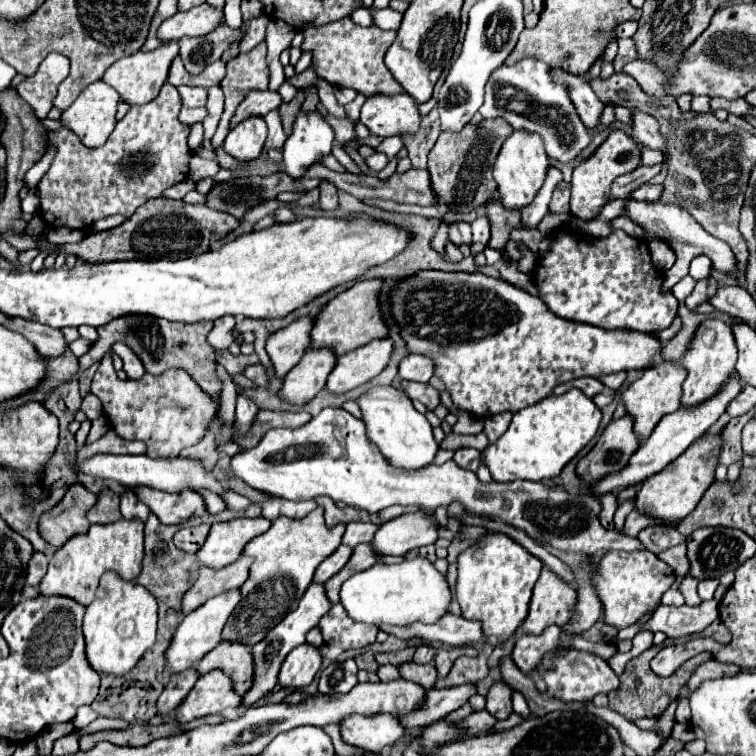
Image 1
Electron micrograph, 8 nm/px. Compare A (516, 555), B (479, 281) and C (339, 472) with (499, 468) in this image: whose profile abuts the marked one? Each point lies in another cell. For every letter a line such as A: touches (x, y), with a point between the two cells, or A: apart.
A: apart
B: touches (532, 405)
C: touches (516, 480)

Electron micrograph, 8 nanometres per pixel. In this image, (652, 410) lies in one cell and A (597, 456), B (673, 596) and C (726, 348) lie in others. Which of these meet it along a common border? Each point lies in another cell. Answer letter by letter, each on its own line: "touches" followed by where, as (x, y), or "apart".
A: touches (633, 426)
B: apart
C: touches (682, 382)

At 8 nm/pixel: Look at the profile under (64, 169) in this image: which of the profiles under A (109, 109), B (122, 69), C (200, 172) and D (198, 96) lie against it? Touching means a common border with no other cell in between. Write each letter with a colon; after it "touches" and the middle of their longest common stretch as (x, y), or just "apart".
A: touches (86, 145)
B: touches (151, 99)
C: touches (189, 164)
D: touches (180, 96)

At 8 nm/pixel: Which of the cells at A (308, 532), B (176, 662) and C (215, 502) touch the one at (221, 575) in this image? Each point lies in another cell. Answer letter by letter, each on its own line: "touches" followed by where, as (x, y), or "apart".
A: touches (249, 568)
B: touches (210, 598)
C: apart

